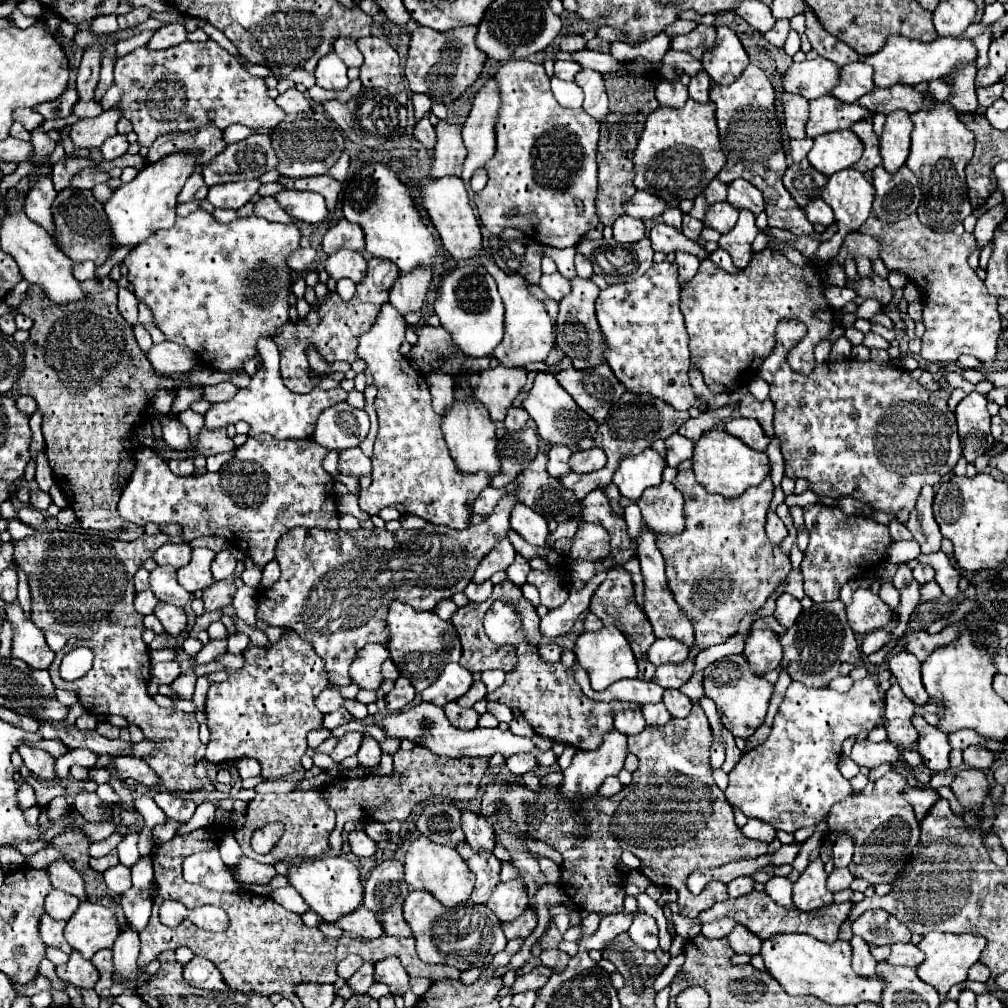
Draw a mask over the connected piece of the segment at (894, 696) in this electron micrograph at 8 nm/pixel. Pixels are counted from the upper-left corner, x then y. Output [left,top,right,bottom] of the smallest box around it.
[883,683,917,747]

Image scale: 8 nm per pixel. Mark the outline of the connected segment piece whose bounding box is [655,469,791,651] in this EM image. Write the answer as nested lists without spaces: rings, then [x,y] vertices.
[[[691,469],[679,471],[677,477],[673,479],[673,485],[685,497],[685,529],[677,535],[655,535],[655,543],[665,559],[669,589],[695,627],[697,647],[705,651],[711,645],[725,643],[729,637],[737,633],[739,621],[747,613],[759,609],[769,599],[769,595],[781,585],[781,581],[785,581],[785,577],[791,571],[791,561],[789,555],[783,553],[781,545],[771,543],[765,535],[765,513],[773,497],[773,483],[770,476],[761,485],[749,487],[743,495],[733,499],[705,491],[695,481]]]

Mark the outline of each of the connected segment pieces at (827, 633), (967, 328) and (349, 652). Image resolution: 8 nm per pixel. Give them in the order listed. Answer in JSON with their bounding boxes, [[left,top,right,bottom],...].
[[779,599,863,687],[859,215,1001,365],[257,491,517,685]]

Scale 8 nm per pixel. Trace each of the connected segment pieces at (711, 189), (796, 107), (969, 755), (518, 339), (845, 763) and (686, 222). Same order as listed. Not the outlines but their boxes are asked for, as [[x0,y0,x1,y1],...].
[[703,179,727,207],[783,93,807,139],[963,745,993,769],[479,255,555,367],[839,757,859,779],[683,215,703,241]]

